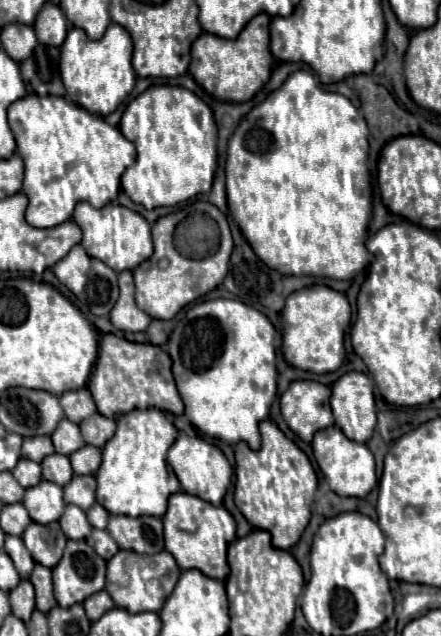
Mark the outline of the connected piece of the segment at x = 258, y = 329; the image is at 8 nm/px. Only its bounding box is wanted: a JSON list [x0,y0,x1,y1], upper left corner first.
[167,298,277,449]

